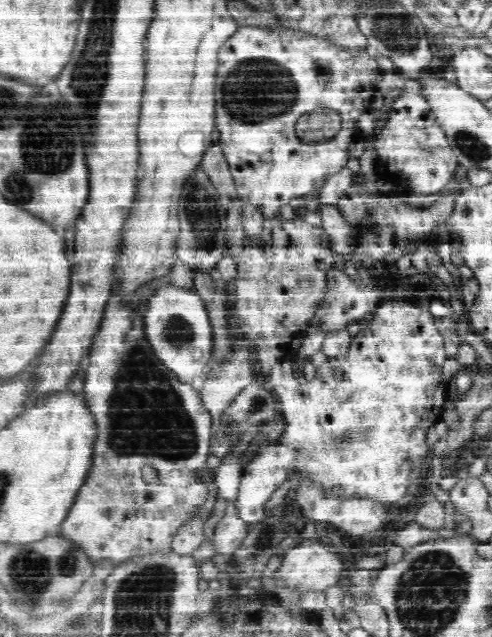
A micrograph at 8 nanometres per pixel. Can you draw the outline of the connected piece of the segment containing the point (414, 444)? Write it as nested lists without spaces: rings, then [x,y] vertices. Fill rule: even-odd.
[[[388,299],[369,319],[368,328],[359,332],[357,337],[353,339],[350,351],[346,355],[341,355],[335,358],[328,358],[323,362],[321,367],[317,368],[317,373],[312,381],[306,383],[298,383],[293,375],[292,363],[290,360],[281,360],[277,365],[271,367],[269,371],[269,383],[273,387],[272,391],[277,393],[279,401],[281,401],[282,421],[284,432],[281,434],[281,443],[275,446],[269,446],[261,449],[259,455],[247,464],[246,472],[241,479],[236,498],[231,502],[232,509],[236,516],[248,527],[260,525],[274,512],[269,511],[267,503],[271,501],[271,495],[278,489],[279,485],[289,479],[295,479],[298,475],[310,475],[314,481],[324,483],[326,487],[334,489],[336,493],[362,493],[365,496],[373,496],[373,498],[381,498],[385,502],[392,505],[401,501],[402,497],[408,492],[409,486],[418,480],[425,480],[423,477],[424,470],[422,464],[428,460],[432,448],[425,443],[425,435],[429,427],[442,416],[442,407],[445,405],[447,398],[447,389],[445,389],[445,379],[443,379],[443,363],[445,363],[445,353],[443,353],[443,337],[441,332],[435,327],[435,317],[427,309],[426,305],[416,305],[411,300],[405,299]],[[339,367],[343,370],[344,378],[337,381],[334,377],[334,368]]]

